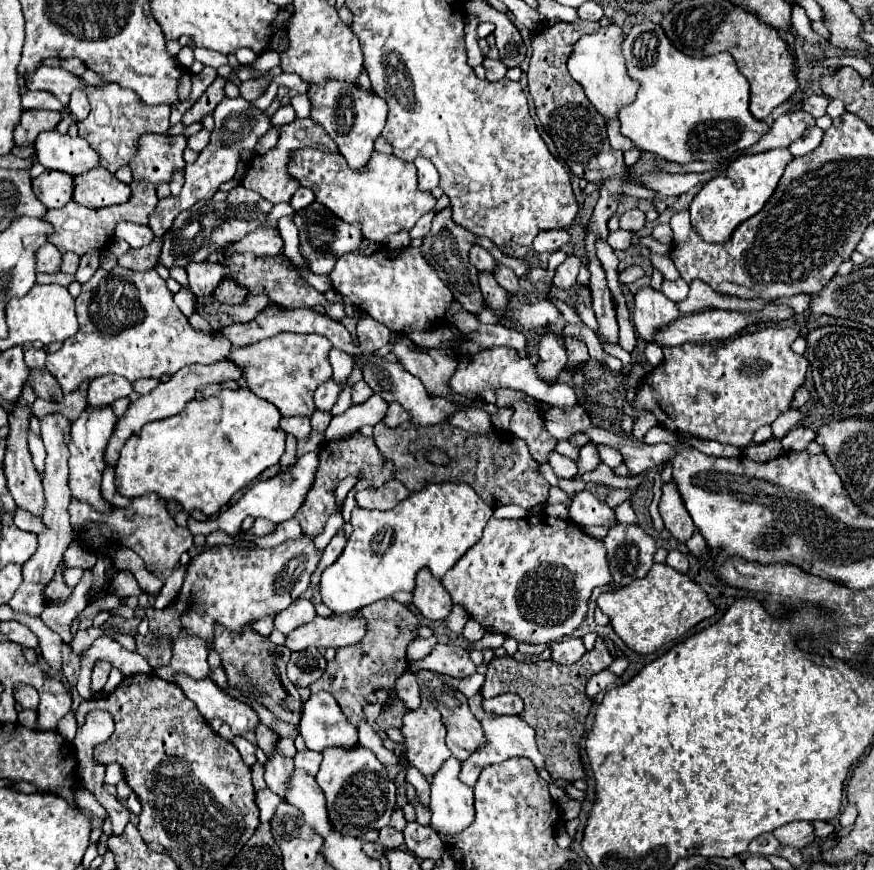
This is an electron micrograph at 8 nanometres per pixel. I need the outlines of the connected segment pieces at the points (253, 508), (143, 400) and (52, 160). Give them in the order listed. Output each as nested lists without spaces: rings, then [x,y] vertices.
[[[311,451],[307,455],[303,455],[293,467],[289,469],[283,469],[279,475],[267,479],[267,481],[259,481],[255,483],[237,503],[233,503],[227,511],[219,513],[219,517],[215,519],[209,519],[209,521],[197,521],[197,519],[189,519],[189,531],[191,535],[211,535],[213,531],[223,531],[227,535],[239,535],[241,533],[241,523],[247,515],[253,515],[253,517],[263,517],[263,519],[269,519],[273,523],[283,523],[287,519],[291,519],[299,507],[303,505],[305,501],[305,495],[307,491],[311,489],[313,485],[313,477],[315,477],[315,471],[317,471],[317,453]]]
[[[225,359],[225,361],[217,361],[213,365],[187,365],[185,369],[177,371],[173,377],[169,377],[165,383],[159,383],[149,395],[139,397],[137,401],[133,401],[125,413],[125,417],[115,425],[115,433],[109,439],[109,445],[105,449],[105,459],[109,465],[117,463],[119,451],[125,445],[125,441],[137,433],[145,423],[155,421],[155,419],[167,419],[169,415],[177,415],[187,401],[195,399],[195,391],[199,391],[203,385],[211,385],[211,383],[227,383],[227,381],[237,381],[243,377],[243,369],[239,365],[235,365],[233,361]]]
[[[57,131],[41,133],[35,141],[35,153],[47,169],[65,171],[73,177],[99,165],[97,153],[83,137],[59,135]]]

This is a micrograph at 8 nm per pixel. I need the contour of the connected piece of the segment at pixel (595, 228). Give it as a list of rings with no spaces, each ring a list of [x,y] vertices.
[[[573,21],[573,23],[555,23],[555,25],[539,25],[533,33],[531,33],[531,41],[533,41],[533,57],[531,57],[531,65],[527,71],[527,79],[529,79],[529,93],[535,101],[537,107],[537,117],[543,123],[545,131],[553,137],[559,155],[565,159],[565,163],[569,165],[569,169],[581,177],[587,179],[591,183],[599,185],[599,201],[595,205],[595,211],[587,223],[587,231],[585,231],[585,249],[587,249],[587,259],[589,259],[589,271],[591,271],[591,293],[593,293],[593,311],[595,317],[599,321],[599,331],[605,339],[609,341],[617,341],[617,321],[615,321],[615,303],[611,299],[607,281],[605,281],[605,269],[595,253],[595,243],[599,239],[607,241],[609,229],[607,229],[607,221],[609,217],[617,211],[619,203],[621,203],[621,187],[623,187],[623,177],[627,173],[627,165],[623,161],[623,153],[615,151],[609,145],[609,137],[607,137],[607,121],[597,113],[597,109],[593,109],[591,101],[585,95],[585,89],[581,85],[577,85],[577,81],[573,81],[569,69],[567,69],[567,59],[569,53],[573,51],[575,43],[587,35],[587,33],[595,33],[599,31],[601,25],[599,21]]]

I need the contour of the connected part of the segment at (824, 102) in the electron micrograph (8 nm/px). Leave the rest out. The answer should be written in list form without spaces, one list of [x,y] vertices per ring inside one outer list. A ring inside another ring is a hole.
[[[811,95],[811,97],[803,99],[803,109],[807,113],[811,113],[815,119],[821,117],[821,115],[825,115],[827,105],[829,105],[829,99],[825,95]]]

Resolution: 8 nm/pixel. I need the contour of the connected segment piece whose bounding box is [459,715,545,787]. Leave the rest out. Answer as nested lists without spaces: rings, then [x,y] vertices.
[[[505,715],[505,717],[485,717],[481,721],[485,737],[487,737],[487,745],[477,749],[467,761],[463,761],[461,771],[459,771],[459,779],[473,787],[481,769],[492,764],[499,764],[512,757],[529,757],[537,769],[545,769],[545,755],[539,751],[537,747],[537,739],[535,739],[535,729],[531,725],[527,725],[525,721],[521,721],[517,715]]]

